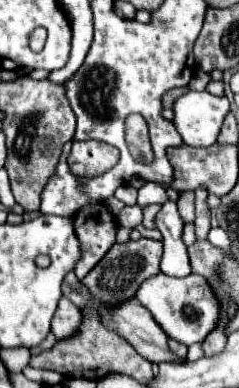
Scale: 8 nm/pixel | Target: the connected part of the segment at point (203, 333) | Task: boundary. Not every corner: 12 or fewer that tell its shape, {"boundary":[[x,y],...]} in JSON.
{"boundary":[[157,274],[137,300],[169,338],[203,342],[221,302],[197,274]]}

